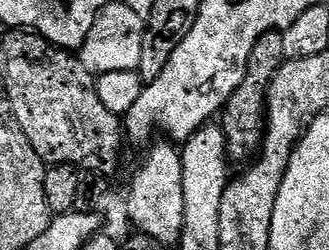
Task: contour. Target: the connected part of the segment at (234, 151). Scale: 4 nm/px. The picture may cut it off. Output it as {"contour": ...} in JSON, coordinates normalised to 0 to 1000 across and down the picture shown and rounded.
{"contour":[[[854,124],[802,132],[775,172],[775,188],[763,188],[763,236],[751,236],[739,332],[714,348],[702,396],[690,396],[681,436],[666,456],[666,496],[684,532],[684,592],[711,648],[757,652],[790,616],[793,576],[805,552],[805,448],[824,316],[836,316],[848,268],[860,268],[869,236]]]}

